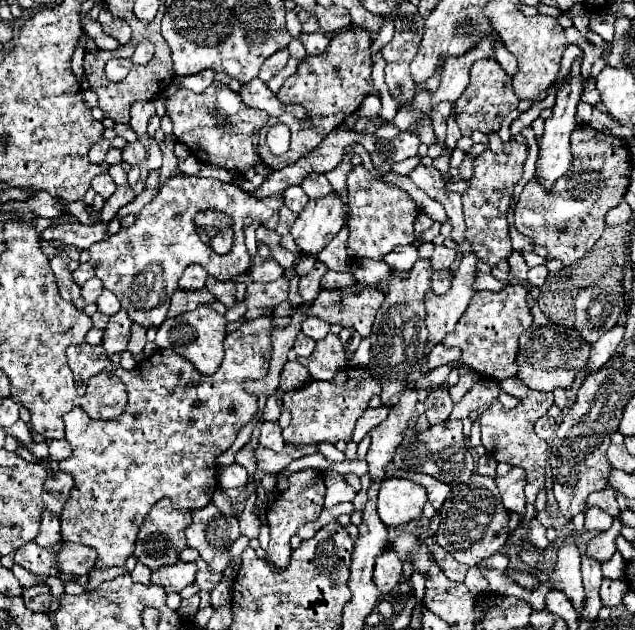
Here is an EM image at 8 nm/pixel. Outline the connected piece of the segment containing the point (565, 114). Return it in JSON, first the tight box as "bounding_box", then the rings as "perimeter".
{"bounding_box":[535,58,583,186],"perimeter":[[[577,58],[573,62],[569,82],[557,92],[557,102],[553,106],[553,116],[549,120],[545,120],[545,132],[539,138],[539,158],[537,158],[537,166],[535,166],[535,178],[541,184],[549,184],[551,186],[555,180],[559,180],[569,170],[571,160],[573,160],[571,150],[569,150],[569,136],[577,128],[575,108],[577,108],[577,104],[581,100],[581,90],[583,90],[581,74],[579,74],[579,64],[581,64],[581,58]]]}

